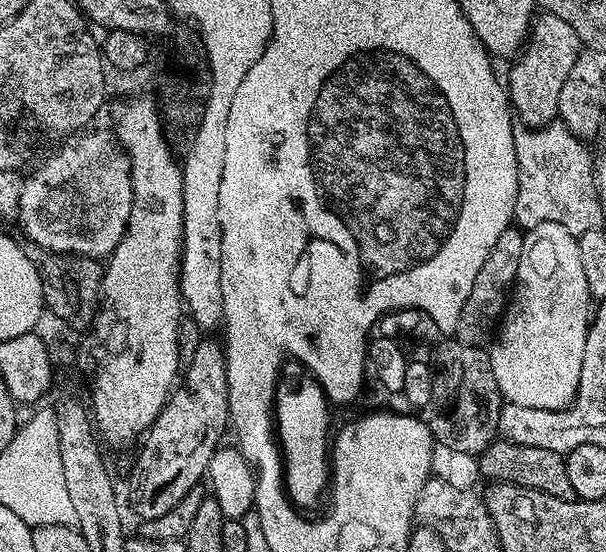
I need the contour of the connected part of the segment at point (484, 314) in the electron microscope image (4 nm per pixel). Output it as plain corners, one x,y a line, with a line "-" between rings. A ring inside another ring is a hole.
510,227
503,231
503,235
499,235
495,247
489,249
483,267
479,267
479,275
475,275
475,283
471,283
471,295
467,295
467,303
463,303
463,311
459,311
455,337
464,345
485,347
494,340
517,279
519,255
523,255
524,238
525,233
520,228

